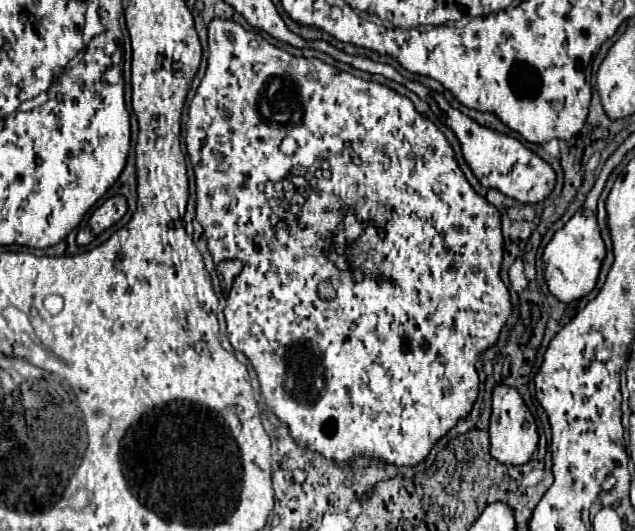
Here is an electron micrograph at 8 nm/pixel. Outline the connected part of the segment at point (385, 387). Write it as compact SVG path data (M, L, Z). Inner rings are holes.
M214 18L214 20L212 20L212 22L210 22L210 24L208 24L208 68L206 68L206 74L204 74L204 78L202 78L202 84L200 84L200 86L198 86L198 90L196 90L196 96L194 96L194 98L192 98L192 102L190 102L190 112L188 112L188 114L190 114L190 118L188 118L188 124L186 124L186 126L188 126L188 128L186 128L186 148L188 148L188 154L190 154L190 162L192 162L192 168L194 168L194 176L196 176L196 220L198 220L198 222L200 222L200 226L202 226L202 228L204 228L204 234L206 234L206 238L208 238L208 250L210 250L210 254L212 254L212 260L214 260L214 264L218 264L218 262L222 262L222 260L240 260L240 262L242 262L242 264L244 264L244 270L242 270L242 272L240 272L240 276L236 276L236 278L234 278L234 284L232 284L232 288L230 288L230 292L228 292L228 296L226 296L226 308L224 308L224 316L226 316L226 324L228 324L228 340L230 340L230 342L232 342L232 348L234 348L234 350L240 350L240 352L244 352L244 354L246 354L246 358L250 358L250 362L252 362L252 366L254 366L254 370L256 370L256 374L258 374L258 382L260 382L260 390L262 390L262 394L264 394L264 400L266 400L266 404L268 404L268 408L270 408L270 410L272 410L272 412L274 412L274 414L276 414L276 416L278 416L278 420L280 420L280 422L284 422L284 424L286 424L286 426L288 426L288 430L290 430L290 434L292 434L292 438L294 438L294 440L296 440L296 444L298 444L298 446L304 446L304 448L308 448L308 450L312 450L312 452L318 452L318 454L322 454L322 456L324 456L324 458L326 458L326 460L332 460L332 462L334 462L334 464L336 464L336 466L348 466L348 464L350 464L350 462L352 462L352 460L354 460L354 458L356 458L356 456L368 456L368 458L374 458L374 460L382 460L382 462L386 462L386 464L396 464L396 466L414 466L414 464L418 464L418 462L422 462L422 460L424 460L424 458L426 458L426 456L428 456L428 452L430 452L430 450L432 450L432 446L434 446L434 444L436 444L436 442L438 442L438 440L440 440L440 438L442 438L442 436L444 436L444 434L446 434L446 432L448 432L448 430L450 430L450 428L454 428L454 426L456 426L456 424L458 424L458 420L462 420L462 418L466 418L466 416L468 416L468 414L470 414L470 410L472 410L472 406L474 406L474 402L476 402L476 396L478 396L478 386L480 386L480 380L478 380L478 372L476 372L476 360L478 360L478 356L480 356L480 354L482 354L482 352L484 352L484 350L486 350L486 348L490 348L490 346L494 346L494 344L496 344L496 342L498 342L498 336L500 336L500 330L502 330L502 328L504 328L504 324L506 324L506 320L508 320L508 318L510 318L510 314L512 314L512 302L510 302L510 292L508 292L508 288L506 288L506 284L504 284L504 282L502 282L502 278L500 278L500 266L502 266L502 254L504 254L504 236L502 236L502 228L500 228L500 224L502 224L502 222L500 222L500 212L498 212L498 210L496 210L496 208L494 208L494 206L492 206L492 204L488 204L488 202L486 202L486 200L484 200L484 198L482 198L482 196L480 196L480 194L476 194L476 190L472 190L472 186L470 186L470 184L468 184L468 180L466 180L466 176L464 176L464 172L462 172L462 170L460 170L460 166L458 166L458 162L456 162L456 160L454 160L454 150L452 150L452 146L450 146L450 142L448 142L448 140L446 140L446 136L444 136L444 134L442 134L442 132L440 132L440 130L438 130L438 126L436 126L436 124L434 124L434 122L432 122L432 120L430 120L430 118L428 118L428 116L426 116L426 114L422 114L422 112L418 112L418 110L416 110L416 108L414 108L414 104L412 104L412 100L410 100L410 98L406 98L406 96L400 96L400 94L398 94L398 92L394 92L394 90L392 90L392 88L388 88L388 86L384 86L384 84L378 84L378 82L372 82L372 80L370 80L370 82L368 82L368 80L362 80L362 78L356 78L356 76L352 76L352 74L348 74L348 72L338 72L338 70L336 70L336 68L334 68L334 66L330 66L330 64L326 64L326 62L322 62L322 60L318 60L318 58L304 58L304 56L290 56L290 54L288 54L288 52L286 52L286 50L282 50L282 48L276 48L276 46L272 46L272 44L270 44L270 42L268 42L268 40L264 40L264 38L262 38L262 36L260 36L260 34L258 34L258 32L248 32L248 30L244 30L244 28L242 28L242 26L240 26L240 24L238 24L238 22L234 22L234 20L222 20L222 18ZM292 176L304 176L304 178L306 178L306 180L308 180L308 182L310 182L310 196L308 196L308 194L306 194L306 198L304 198L304 204L302 204L302 206L300 206L300 208L296 208L296 212L290 212L290 192L304 192L304 190L300 190L300 188L296 188L296 186L292 186L292 182L290 182L290 178L292 178ZM360 182L364 182L364 194L362 194L362 198L358 198L358 194L356 194L356 192L358 192L358 188L360 188ZM272 198L278 198L278 200L286 200L286 208L288 208L288 212L290 212L290 218L288 218L288 220L282 220L282 218L278 218L278 216L276 216L276 214L274 214L274 210L272 210L272 208L270 208L270 200L272 200ZM376 226L380 226L380 228L382 228L382 234L378 234L378 232L376 232ZM334 228L336 228L336 230L338 230L338 232L342 232L342 234L344 234L344 238L342 238L342 236L340 236L340 234L338 234L338 236L336 236L336 242L334 242L334 232L328 232L328 230L334 230ZM324 236L326 236L326 246L328 246L328 252L326 252L326 256L328 256L328 258L330 258L330 262L332 262L332 264L330 264L330 262L328 262L328 260L326 260L326 258L324 258L324 256L322 256L322 254L320 254L320 250L322 250L322 248L324 248ZM350 246L352 246L352 250L350 250L350 266L352 266L352 270L354 270L354 272L352 272L352 274L353 274L353 279L354 279L354 282L360 282L360 280L362 280L362 278L364 278L364 274L366 274L366 278L364 278L364 282L360 282L360 284L352 284L352 274L348 274L348 272L342 272L342 270L338 270L338 268L336 268L336 266L344 266L344 268L347 268L347 266L348 266L348 263L347 263L347 261L346 261L346 260L347 260L347 258L348 258L348 255L347 255L347 252L348 252L348 248L350 248ZM380 270L382 270L382 272L384 272L384 274L388 274L388 276L390 276L390 278L392 278L392 280L394 280L394 282L378 282L378 280L376 280L376 276L378 276L378 272L380 272ZM322 280L332 280L332 284L334 284L334 288L336 288L336 290L338 290L338 302L326 302L326 300L322 300L322 298L320 298L320 296L318 296L318 284L320 284L320 282L322 282Z

